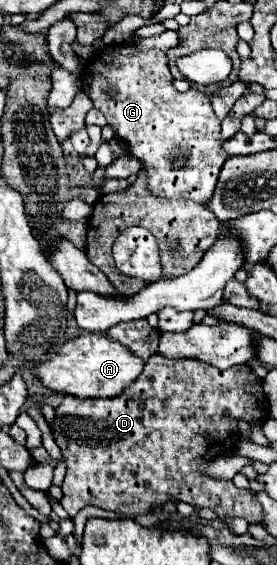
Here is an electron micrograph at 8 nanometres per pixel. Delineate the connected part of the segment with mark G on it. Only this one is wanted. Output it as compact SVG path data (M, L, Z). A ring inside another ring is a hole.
M127 44L105 46L93 54L83 70L83 90L101 110L117 138L127 144L129 154L145 162L149 174L149 190L157 196L175 198L175 192L199 204L209 204L215 192L217 176L229 158L221 150L221 124L211 108L209 96L191 88L181 94L171 84L169 58L165 52L137 52ZM103 88L117 88L117 96L103 94Z

